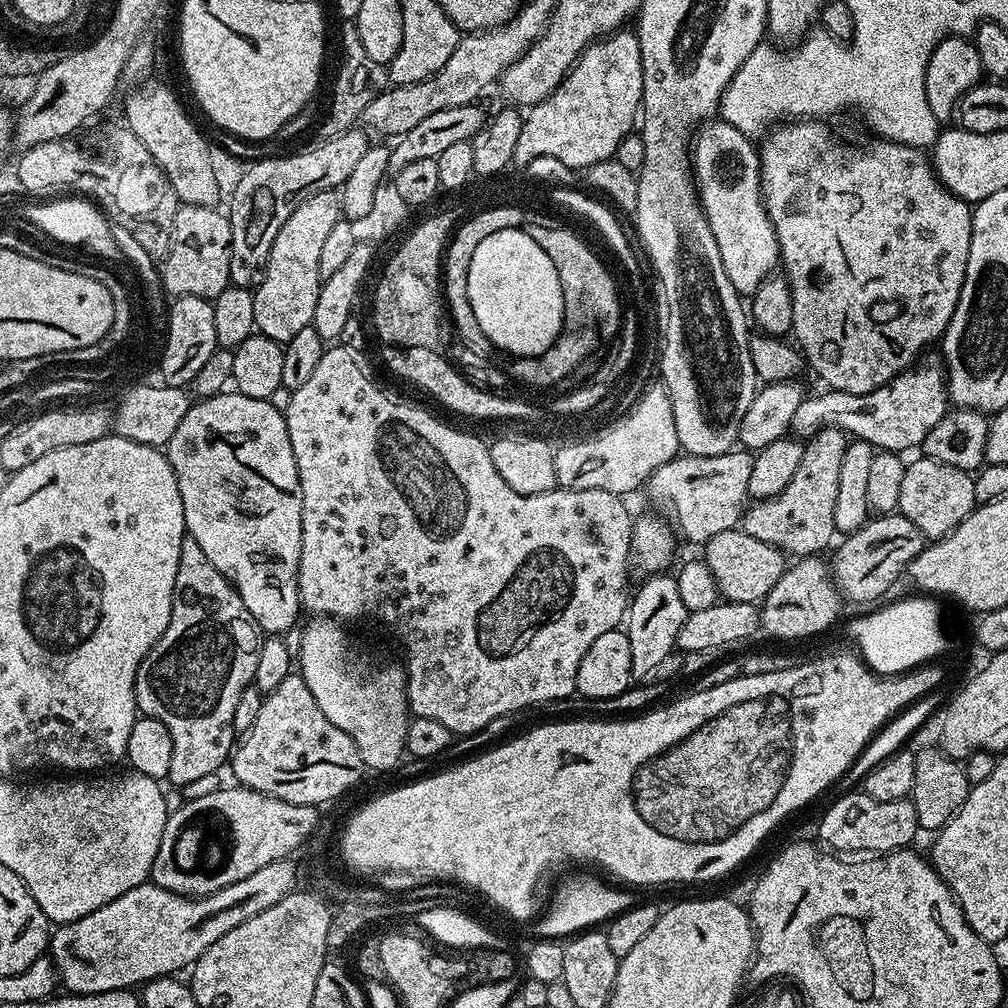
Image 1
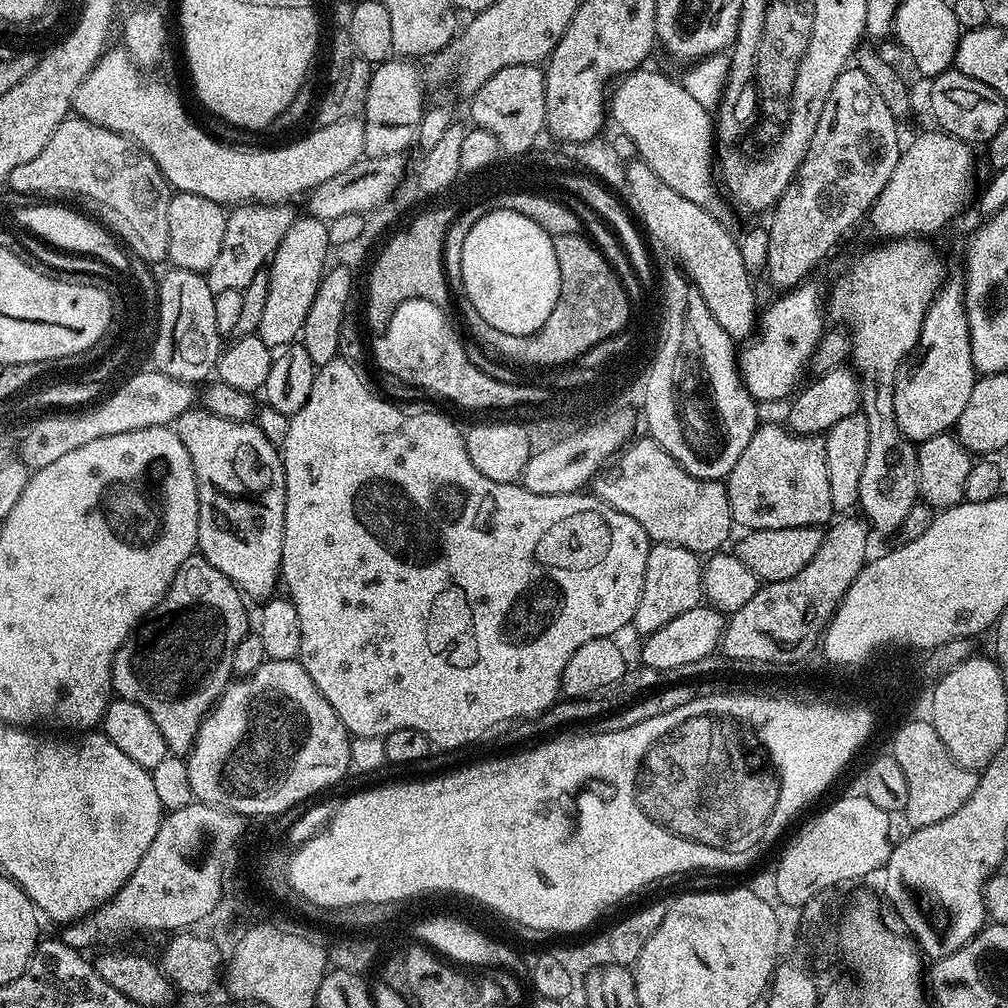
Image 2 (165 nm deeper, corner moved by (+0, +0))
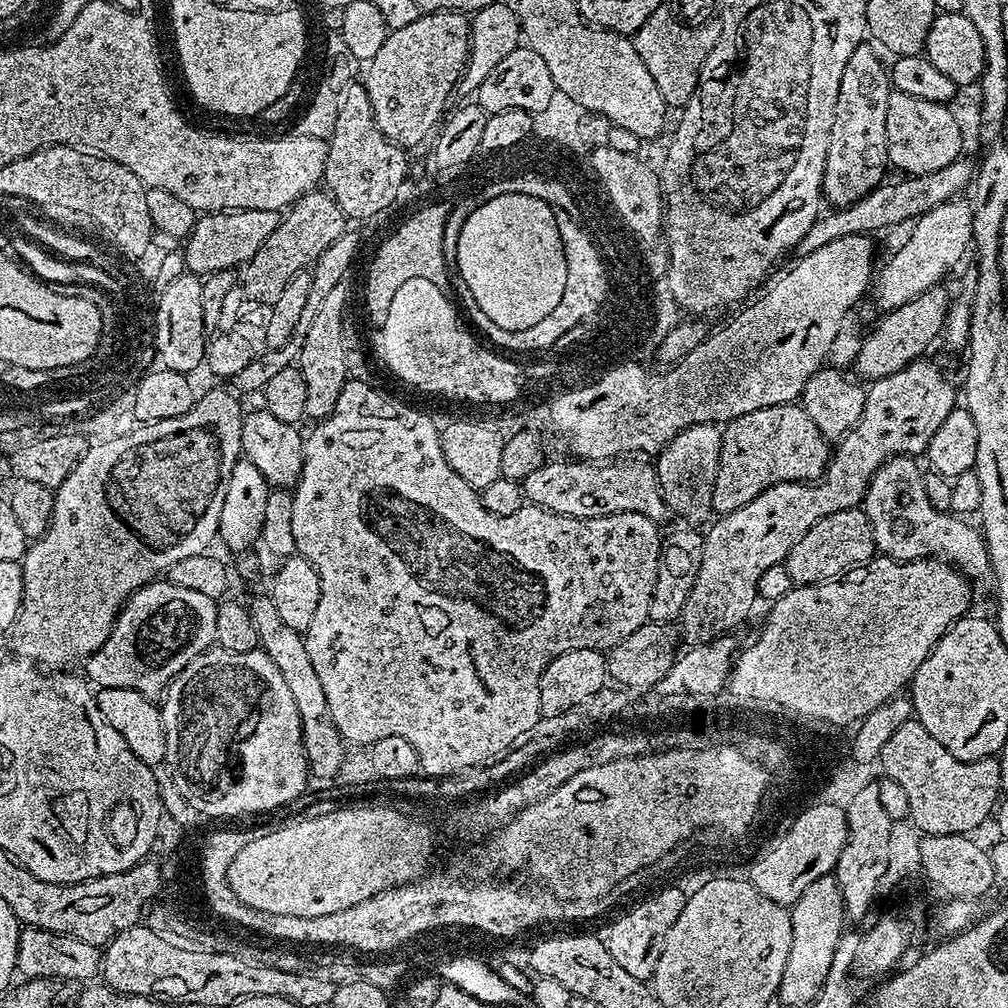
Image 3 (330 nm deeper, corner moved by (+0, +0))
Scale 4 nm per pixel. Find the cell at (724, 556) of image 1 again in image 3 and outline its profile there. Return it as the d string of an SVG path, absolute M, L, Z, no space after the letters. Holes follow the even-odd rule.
M857 506L850 510L838 510L838 514L826 514L822 522L814 522L814 526L802 534L798 546L790 550L786 563L793 585L824 584L828 580L838 580L855 573L861 566L867 565L877 552L870 518L863 507Z

